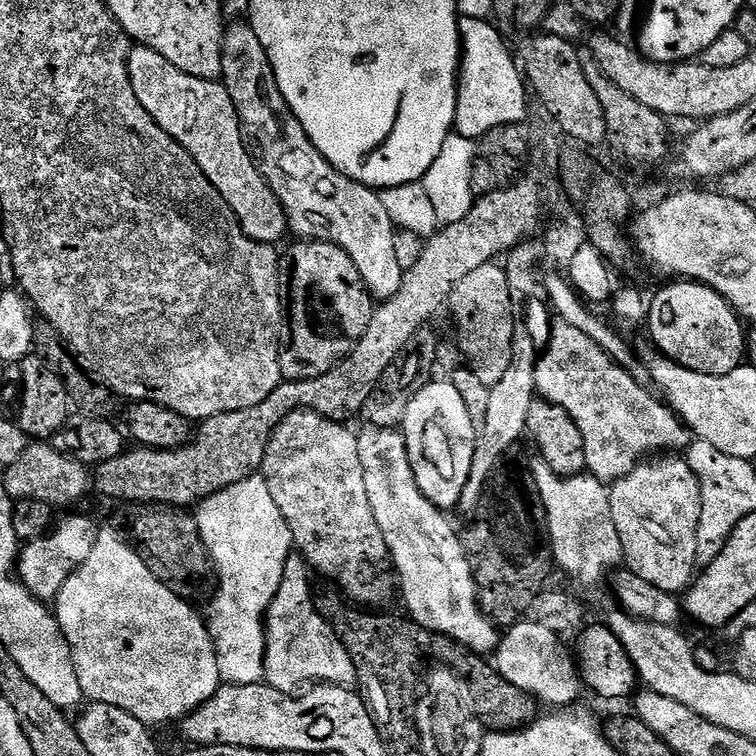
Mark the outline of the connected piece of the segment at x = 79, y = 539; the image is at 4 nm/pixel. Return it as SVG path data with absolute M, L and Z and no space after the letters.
M72 516L55 525L48 535L40 540L27 541L18 552L18 575L23 584L45 602L55 601L56 595L66 586L70 574L90 558L90 550L94 550L94 542L98 535L98 527L88 516Z

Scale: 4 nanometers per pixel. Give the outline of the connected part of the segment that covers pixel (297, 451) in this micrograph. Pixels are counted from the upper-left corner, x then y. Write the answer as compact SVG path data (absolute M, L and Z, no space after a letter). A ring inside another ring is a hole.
M291 412L282 423L276 427L274 434L268 443L268 449L264 455L264 466L262 475L270 486L270 494L274 502L278 505L278 510L282 510L282 518L286 518L286 526L290 526L290 534L295 551L304 557L308 567L313 573L325 576L328 580L333 580L339 591L343 593L349 601L355 602L360 606L380 606L394 596L394 572L390 567L390 553L386 546L386 538L382 530L378 530L378 521L374 518L374 510L370 510L370 497L366 495L366 474L362 474L362 458L358 458L357 433L351 432L348 426L343 423L327 420L324 416L319 416L316 412Z

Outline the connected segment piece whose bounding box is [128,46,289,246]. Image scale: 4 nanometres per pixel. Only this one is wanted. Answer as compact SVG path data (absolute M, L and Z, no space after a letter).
M143 46L133 47L128 53L128 73L138 102L146 106L146 114L196 159L202 174L210 178L214 190L234 210L244 233L263 244L279 245L284 232L289 231L284 207L250 158L242 138L238 110L234 110L224 83L194 78L166 62L153 48Z

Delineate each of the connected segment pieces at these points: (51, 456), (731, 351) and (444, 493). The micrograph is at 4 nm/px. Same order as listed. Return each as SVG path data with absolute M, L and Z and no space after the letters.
M32 442L25 448L18 462L3 469L2 486L8 491L13 501L26 498L38 498L38 502L51 504L53 509L60 510L67 504L76 504L90 492L90 468L81 460L67 456L48 442Z
M665 284L668 285L647 305L646 327L652 335L651 343L668 359L702 374L721 376L741 367L746 356L746 328L732 305L705 284Z
M447 379L440 380L437 384L425 383L414 394L410 410L406 410L402 431L410 466L422 494L426 494L426 498L430 498L430 502L434 502L434 506L441 510L455 509L470 478L470 466L474 462L478 435L458 390L454 390Z

